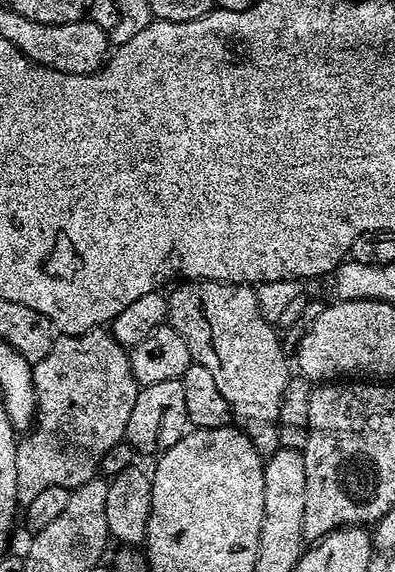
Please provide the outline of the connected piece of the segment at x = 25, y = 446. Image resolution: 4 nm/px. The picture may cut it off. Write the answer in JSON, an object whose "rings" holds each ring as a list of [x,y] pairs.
{"rings":[[[105,327],[93,328],[90,332],[85,332],[79,336],[59,335],[54,341],[52,350],[48,350],[46,357],[40,358],[40,362],[33,365],[32,371],[34,373],[33,403],[36,405],[36,411],[33,413],[33,416],[35,415],[34,432],[28,433],[24,438],[21,437],[18,440],[18,449],[16,450],[16,490],[18,491],[19,501],[23,505],[32,502],[32,498],[36,498],[36,494],[40,494],[40,490],[44,490],[48,486],[64,486],[73,490],[79,488],[84,482],[95,479],[99,475],[103,458],[126,439],[128,417],[132,414],[132,406],[136,404],[140,387],[132,374],[129,351],[124,346],[120,346],[120,342],[116,342],[114,335]]]}

